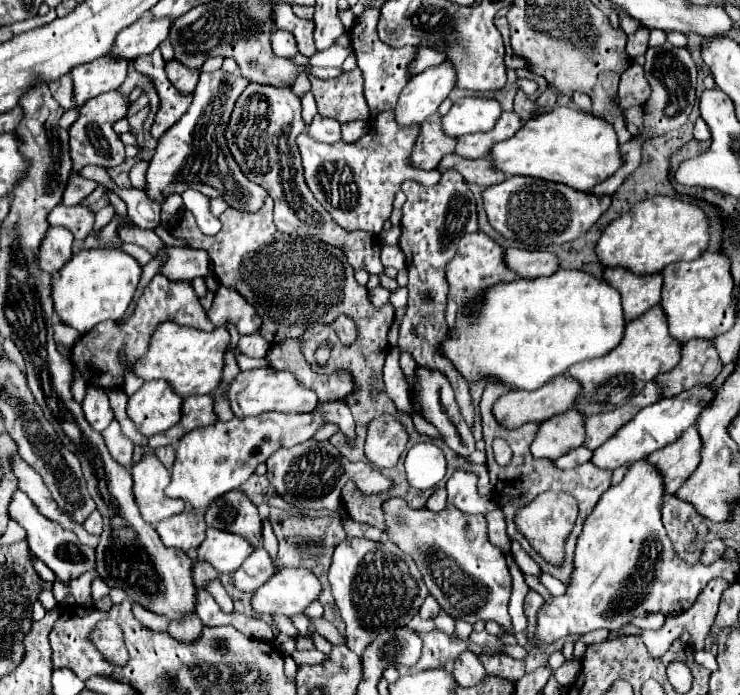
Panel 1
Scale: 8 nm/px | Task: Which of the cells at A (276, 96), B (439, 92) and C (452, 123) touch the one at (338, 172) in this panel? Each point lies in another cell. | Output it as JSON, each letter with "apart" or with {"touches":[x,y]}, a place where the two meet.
{"A":{"touches":[319,201]},"B":{"touches":[404,124]},"C":"apart"}

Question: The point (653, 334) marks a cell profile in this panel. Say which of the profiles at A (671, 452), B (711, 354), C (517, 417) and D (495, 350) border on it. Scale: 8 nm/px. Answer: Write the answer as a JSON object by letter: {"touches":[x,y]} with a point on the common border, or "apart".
{"A":"apart","B":{"touches":[672,367]},"C":{"touches":[579,383]},"D":{"touches":[600,355]}}

